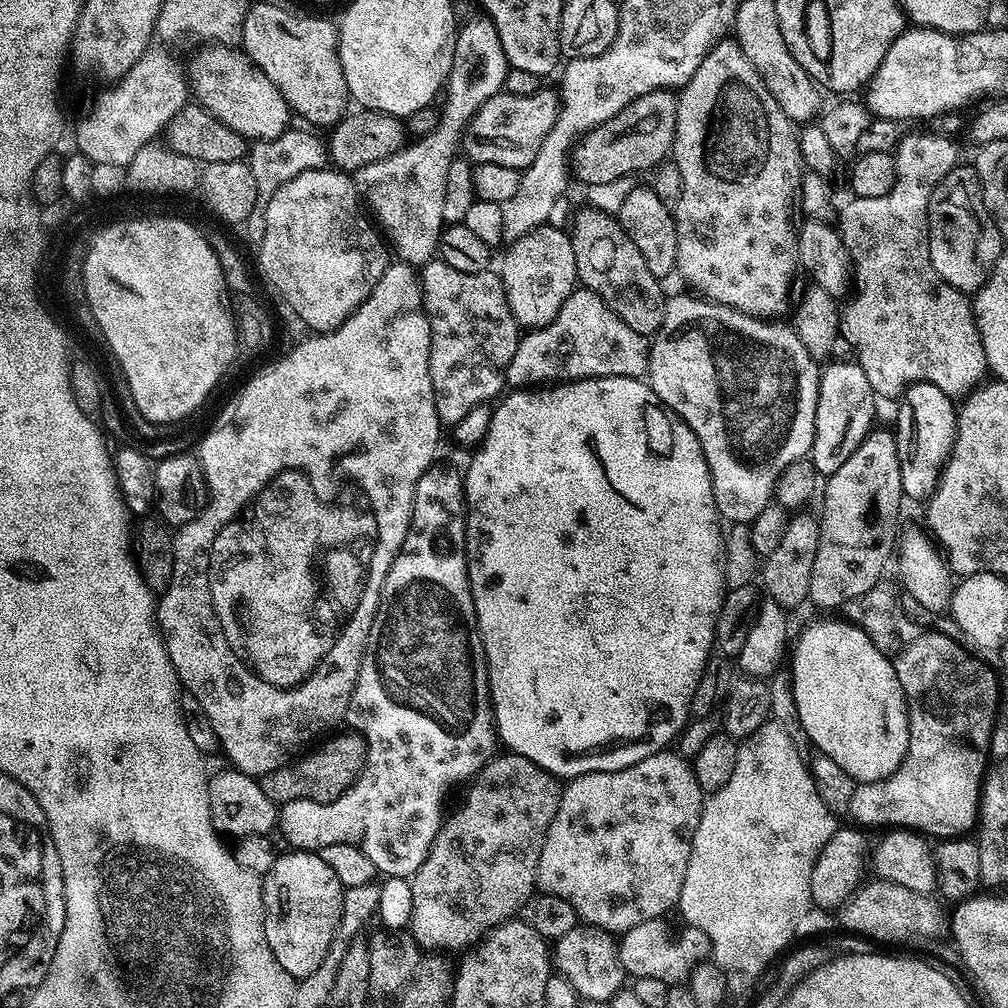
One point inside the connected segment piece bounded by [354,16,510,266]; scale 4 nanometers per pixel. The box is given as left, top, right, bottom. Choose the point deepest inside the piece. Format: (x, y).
(406, 190)

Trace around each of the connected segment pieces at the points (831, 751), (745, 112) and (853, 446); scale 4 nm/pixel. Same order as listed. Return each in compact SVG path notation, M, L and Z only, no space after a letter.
M816 620L813 624L808 624L800 632L800 637L795 637L794 643L790 648L790 673L792 679L792 688L794 703L798 708L798 715L802 720L802 727L812 739L813 749L819 755L828 756L839 768L846 770L846 774L850 774L850 778L854 778L861 784L869 784L870 782L878 782L885 780L890 774L894 774L894 770L898 770L898 766L902 762L902 758L908 749L910 742L910 730L908 729L908 704L904 700L904 691L896 677L896 665L889 657L885 656L882 650L878 650L874 646L874 642L870 640L863 629L856 623L845 622L840 620Z
M725 38L716 44L706 54L706 58L702 62L702 66L698 66L698 70L692 75L687 84L683 85L679 89L678 99L676 101L676 137L672 143L672 150L670 153L671 159L676 161L678 170L682 170L682 202L678 202L678 206L674 209L674 215L676 218L676 229L678 230L678 258L676 259L678 265L679 275L684 275L690 283L693 284L693 289L696 289L699 293L702 293L705 297L712 300L719 301L720 304L729 304L732 308L742 309L743 312L749 312L752 316L759 316L761 318L776 318L781 314L779 312L787 313L790 308L790 300L788 304L788 291L792 288L792 279L795 278L796 272L798 273L798 261L796 258L796 237L797 237L797 225L792 225L792 208L794 212L794 201L797 199L800 190L800 177L802 175L802 165L800 163L800 151L798 150L798 132L794 127L794 121L784 113L780 103L774 98L774 94L770 94L770 90L766 86L764 79L758 74L758 70L750 62L750 58L746 56L740 45L735 39Z
M840 360L837 364L823 365L810 453L810 461L821 477L832 476L834 470L838 470L838 466L842 466L842 462L846 462L846 458L850 458L850 454L854 454L867 438L874 427L872 419L876 416L876 403L878 397L859 364Z

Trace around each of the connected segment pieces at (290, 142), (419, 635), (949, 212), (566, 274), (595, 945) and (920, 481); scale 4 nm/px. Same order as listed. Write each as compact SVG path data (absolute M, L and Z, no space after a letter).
M292 126L278 138L261 140L251 145L250 163L254 174L254 182L256 183L257 208L248 215L246 228L252 231L253 241L259 242L264 237L264 231L266 230L264 209L267 208L272 195L282 186L286 186L286 182L298 178L298 174L318 170L329 163L327 143L323 139L319 140L314 133L307 132L307 130L312 130L307 127L304 128Z
M433 466L426 470L426 474L422 474L422 478L418 478L418 486L414 490L412 521L400 547L400 552L394 558L384 579L378 610L374 614L374 622L368 631L362 666L350 698L346 724L349 729L360 733L365 740L367 752L364 768L361 770L360 776L353 782L352 787L346 789L332 804L313 804L308 800L298 800L285 804L279 809L278 832L281 832L292 843L289 845L293 849L319 850L326 846L334 846L334 842L346 842L358 846L362 850L362 854L366 854L366 858L370 858L370 862L374 862L377 873L383 874L385 877L406 876L411 878L418 870L418 866L422 866L422 862L428 856L430 846L438 834L442 823L440 810L444 804L444 794L448 786L458 780L465 779L464 781L467 781L469 778L475 777L476 773L492 759L497 751L498 737L492 718L492 701L488 695L488 663L484 661L484 647L480 641L480 631L476 629L476 611L468 581L468 562L464 481L459 471L456 473L452 468Z
M975 167L952 168L934 190L928 207L928 245L934 270L959 292L975 294L988 281L993 266L1005 251L1006 240L988 213Z
M545 226L530 230L522 238L511 241L504 265L498 268L498 275L504 284L510 310L517 324L525 329L546 326L562 310L562 302L577 287L576 263L572 237L560 228Z
M581 923L574 930L570 930L570 934L562 934L562 938L555 941L554 964L559 975L567 977L576 987L577 995L583 999L585 996L588 1000L611 1001L626 984L617 937L606 930L595 928L593 924Z
M930 382L907 385L902 400L903 403L908 403L908 412L912 415L912 424L904 424L901 428L895 429L902 490L909 501L911 499L923 501L931 496L933 489L936 488L940 471L944 468L948 455L952 453L958 408L953 397L947 396L945 392L938 390L938 386Z

